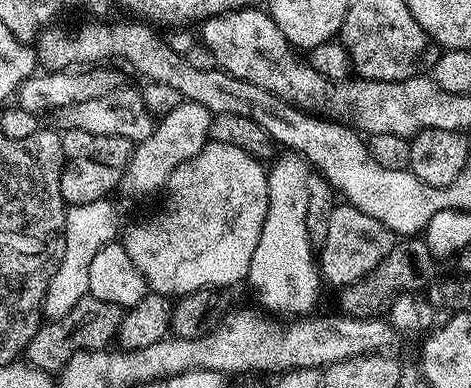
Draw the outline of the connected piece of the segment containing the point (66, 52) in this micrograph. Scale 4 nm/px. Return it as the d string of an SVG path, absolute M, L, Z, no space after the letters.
M86 22L75 32L61 32L58 26L48 28L36 42L36 60L43 69L51 72L65 72L75 66L88 66L92 60L108 56L126 56L131 66L143 72L146 80L165 82L180 90L183 100L195 100L214 116L240 114L240 118L252 118L260 122L274 140L275 145L297 154L317 170L334 187L335 193L354 208L364 210L376 222L382 224L382 216L390 212L390 192L431 192L434 188L412 178L407 170L384 170L366 149L366 140L353 127L345 128L334 120L321 120L309 116L309 111L293 104L287 104L268 90L252 82L244 82L232 74L216 67L212 70L196 70L186 61L181 51L165 44L152 29L142 24L106 24L110 22Z

